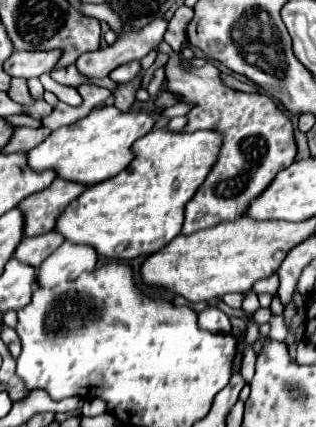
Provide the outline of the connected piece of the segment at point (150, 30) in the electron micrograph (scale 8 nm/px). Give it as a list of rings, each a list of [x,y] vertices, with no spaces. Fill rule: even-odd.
[[[154,18],[138,32],[124,32],[122,36],[118,36],[114,46],[82,54],[76,60],[76,68],[86,76],[108,76],[114,68],[132,60],[142,60],[150,50],[154,50],[162,42],[166,26],[166,18]]]

